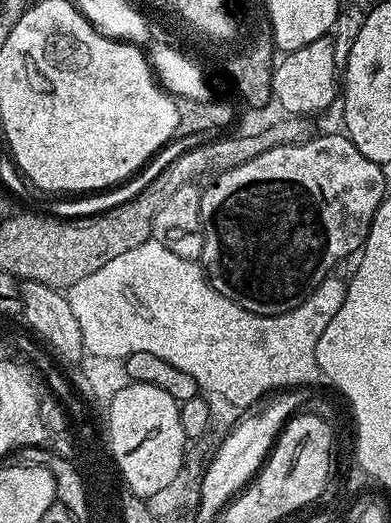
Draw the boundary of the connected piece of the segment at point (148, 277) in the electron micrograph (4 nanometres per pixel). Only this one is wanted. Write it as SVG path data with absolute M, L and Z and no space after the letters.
M151 238L136 246L136 250L112 258L112 262L100 266L96 274L80 278L80 282L68 289L68 299L72 314L76 314L76 322L80 322L82 347L89 355L125 360L137 352L160 354L160 358L172 362L176 370L192 374L203 393L219 396L238 408L246 408L256 403L265 392L298 390L303 387L301 384L319 379L316 342L320 342L320 334L324 334L336 310L344 306L346 286L347 281L331 274L312 290L312 294L308 294L308 298L304 298L304 302L300 302L300 306L275 316L252 314L252 310L244 310L244 306L232 302L232 298L224 298L220 290L212 287L199 261L180 258L180 254L168 250L165 242Z

